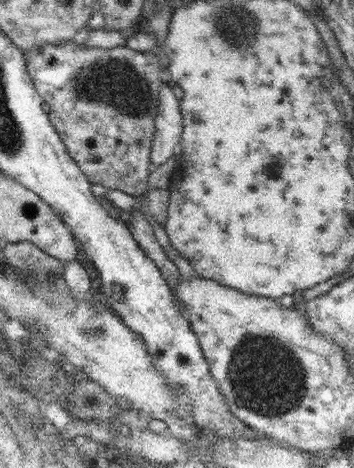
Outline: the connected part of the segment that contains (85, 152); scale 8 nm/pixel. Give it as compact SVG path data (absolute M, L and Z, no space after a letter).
M69 41L61 45L43 43L41 49L31 49L29 53L31 61L27 63L27 71L33 79L33 85L45 103L51 105L53 113L49 119L65 143L67 153L77 161L89 183L101 185L109 191L127 193L131 197L143 197L149 191L155 115L159 109L159 91L165 77L157 53L137 53L125 45L115 49L81 49L81 45Z

